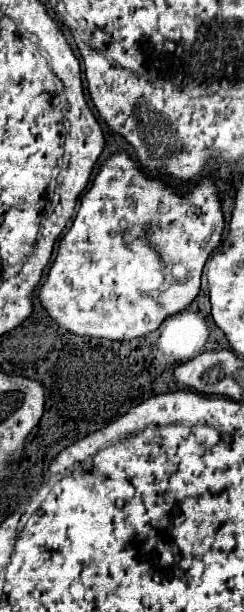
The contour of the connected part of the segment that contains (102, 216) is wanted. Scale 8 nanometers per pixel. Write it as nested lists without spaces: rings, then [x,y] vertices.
[[[115,152],[101,164],[89,192],[81,196],[73,226],[61,238],[57,258],[37,292],[39,302],[57,326],[73,334],[111,340],[141,338],[157,330],[167,316],[185,310],[195,300],[203,266],[211,252],[223,244],[223,230],[225,218],[211,176],[181,192],[151,180],[127,152]]]

